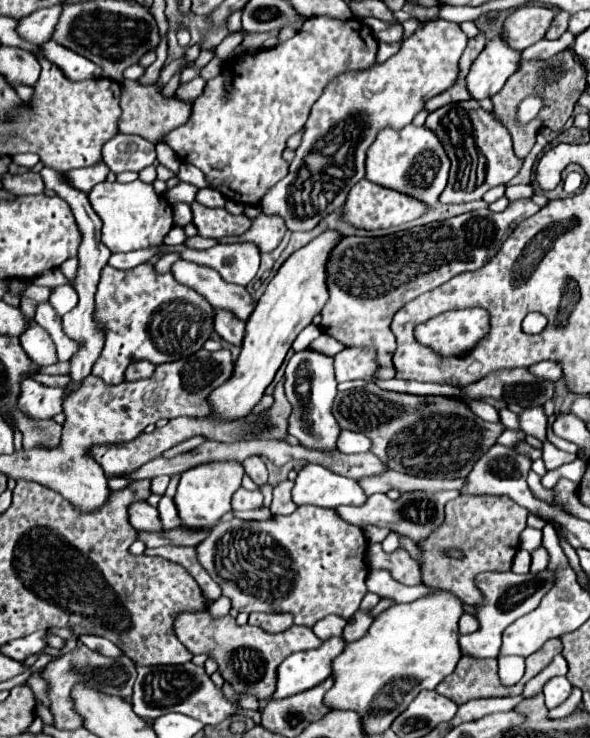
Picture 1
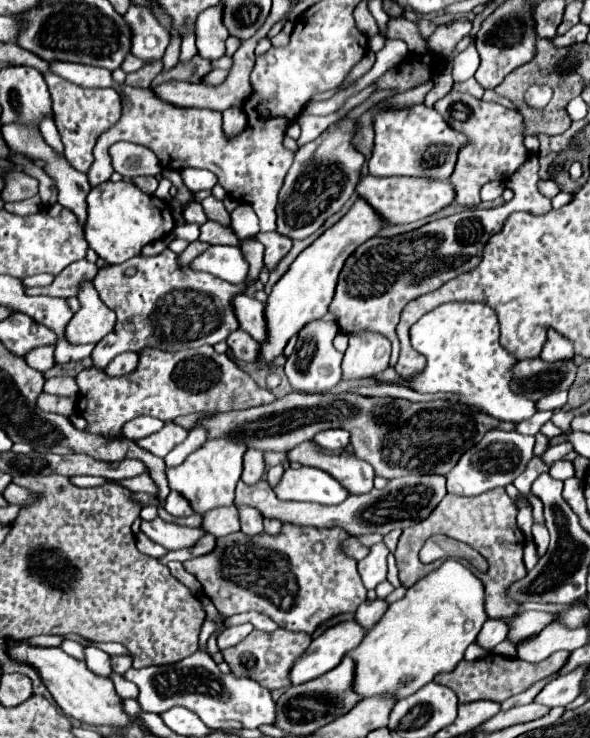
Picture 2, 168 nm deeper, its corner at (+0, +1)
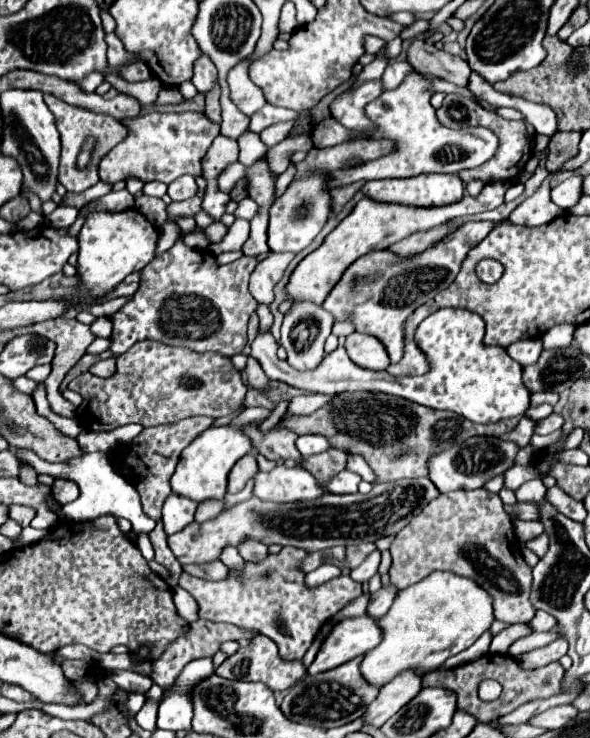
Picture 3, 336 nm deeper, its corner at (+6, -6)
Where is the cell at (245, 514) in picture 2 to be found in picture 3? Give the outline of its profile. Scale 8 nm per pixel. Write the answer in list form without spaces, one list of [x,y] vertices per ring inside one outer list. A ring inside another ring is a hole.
[[[248,537],[248,539],[240,541],[238,551],[240,551],[244,561],[260,561],[260,559],[264,559],[264,555],[268,555],[268,547],[254,537]]]

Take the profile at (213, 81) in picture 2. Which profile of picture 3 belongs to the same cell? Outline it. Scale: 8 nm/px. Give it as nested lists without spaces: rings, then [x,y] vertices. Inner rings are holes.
[[[240,61],[232,71],[228,71],[226,83],[230,89],[230,99],[244,115],[254,115],[258,109],[266,105],[266,99],[258,87],[252,87],[252,81],[248,79],[248,65],[250,61]]]

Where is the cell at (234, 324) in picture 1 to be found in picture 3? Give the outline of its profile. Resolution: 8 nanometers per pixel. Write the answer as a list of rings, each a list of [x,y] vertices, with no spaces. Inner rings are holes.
[[[248,355],[248,363],[246,363],[246,369],[244,369],[244,375],[246,375],[248,383],[254,385],[256,389],[264,389],[264,387],[268,387],[268,377],[264,375],[260,363],[258,363],[252,355]]]

